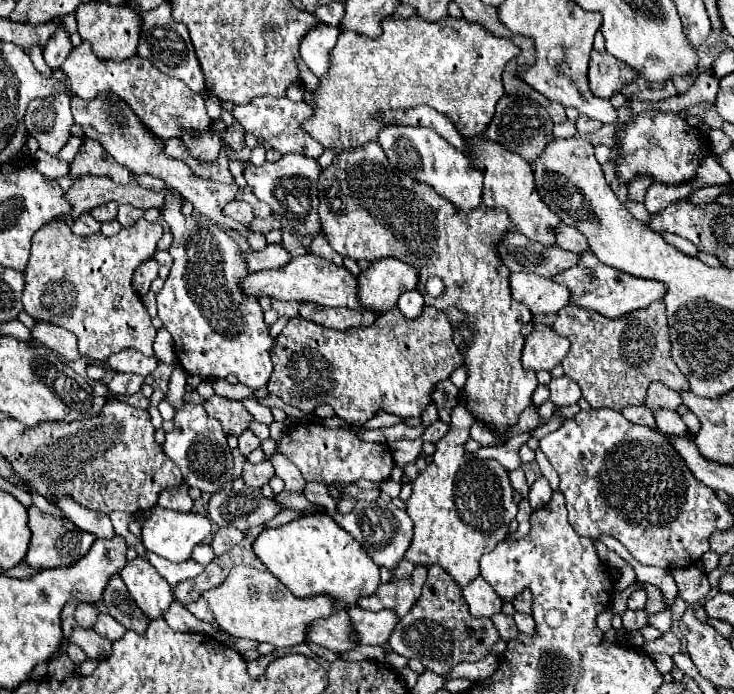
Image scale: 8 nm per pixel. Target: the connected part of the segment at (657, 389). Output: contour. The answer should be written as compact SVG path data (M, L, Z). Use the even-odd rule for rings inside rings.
M653 382L649 388L647 388L647 396L645 396L645 406L651 410L651 412L657 412L657 410L677 410L681 406L681 396L679 392L667 388L665 384L659 384L659 382Z

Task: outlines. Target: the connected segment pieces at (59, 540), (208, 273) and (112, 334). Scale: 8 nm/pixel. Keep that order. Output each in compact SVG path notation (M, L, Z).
M29 508L29 530L31 530L31 544L25 556L25 562L31 568L59 568L59 566L73 566L79 562L95 542L95 536L83 532L81 528L75 528L69 520L57 520L39 508Z
M133 174L131 178L147 190L165 192L165 202L159 210L173 234L169 248L173 266L165 286L157 294L157 308L159 318L175 340L179 364L187 374L199 374L205 380L233 374L249 388L265 386L273 372L269 354L275 338L269 336L259 302L245 296L237 286L249 274L239 246L207 218L183 216L183 198L169 184L151 174Z
M139 218L133 226L121 228L117 236L103 236L103 234L93 234L89 238L75 236L71 232L71 226L53 220L33 236L33 246L31 246L31 258L27 264L27 274L25 274L25 290L23 290L23 306L29 316L33 316L39 322L49 322L63 326L77 334L79 338L79 350L87 360L95 362L107 362L107 358L113 352L121 352L125 348L139 350L147 356L155 356L153 352L153 340L155 340L155 326L151 324L151 316L147 308L143 306L141 298L135 294L131 280L133 272L139 264L147 262L153 252L157 250L157 240L161 238L163 228L159 222L147 222Z

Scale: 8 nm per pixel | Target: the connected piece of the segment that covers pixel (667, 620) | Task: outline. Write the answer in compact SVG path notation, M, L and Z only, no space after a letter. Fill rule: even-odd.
M661 610L657 614L651 614L649 616L649 624L659 628L661 632L667 632L671 628L671 612L669 610Z

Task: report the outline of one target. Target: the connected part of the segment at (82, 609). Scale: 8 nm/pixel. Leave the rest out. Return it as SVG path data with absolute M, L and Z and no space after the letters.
M81 602L75 610L75 620L81 628L91 628L95 624L97 616L99 616L99 610L93 604L87 604L87 602Z

